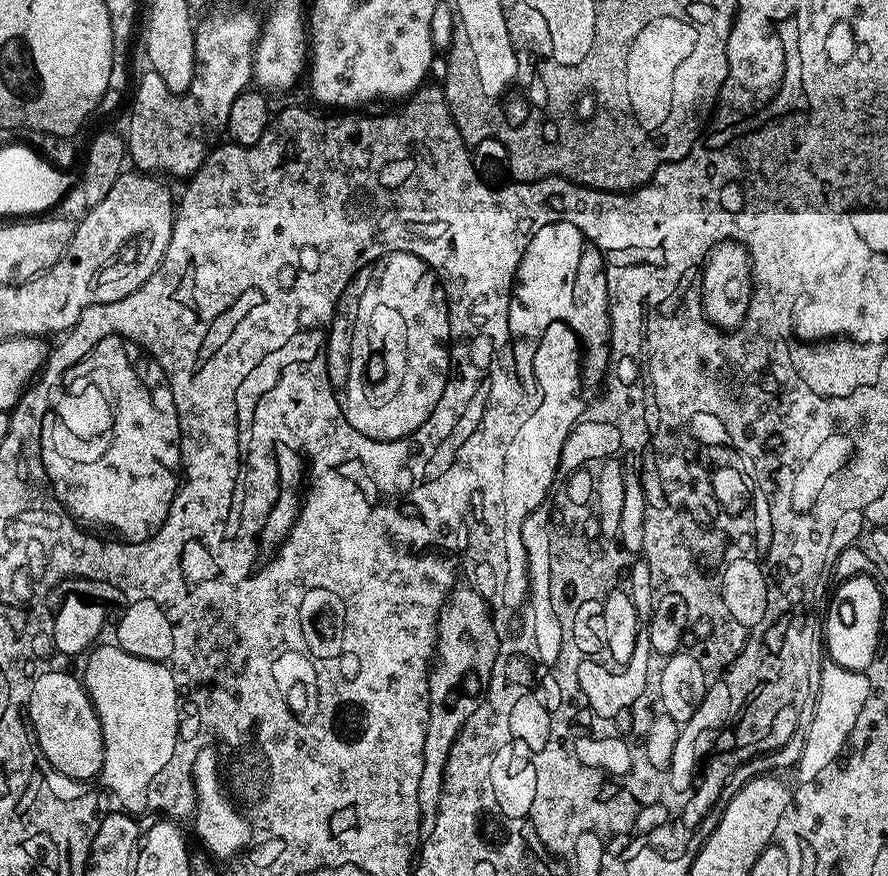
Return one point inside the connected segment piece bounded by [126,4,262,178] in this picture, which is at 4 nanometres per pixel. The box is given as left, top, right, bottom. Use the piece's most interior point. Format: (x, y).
(168, 132)

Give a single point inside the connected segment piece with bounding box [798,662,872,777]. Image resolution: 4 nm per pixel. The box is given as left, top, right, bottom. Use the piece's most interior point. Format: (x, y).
(842, 693)

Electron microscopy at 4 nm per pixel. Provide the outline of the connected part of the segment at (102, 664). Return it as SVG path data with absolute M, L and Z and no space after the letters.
M97 646L87 653L87 660L82 683L92 699L102 728L176 728L182 722L180 696L176 693L177 677L173 669L158 666L156 660L146 656L131 656L119 646Z

